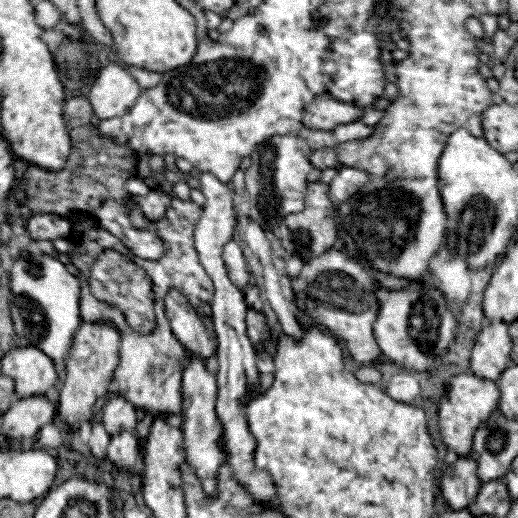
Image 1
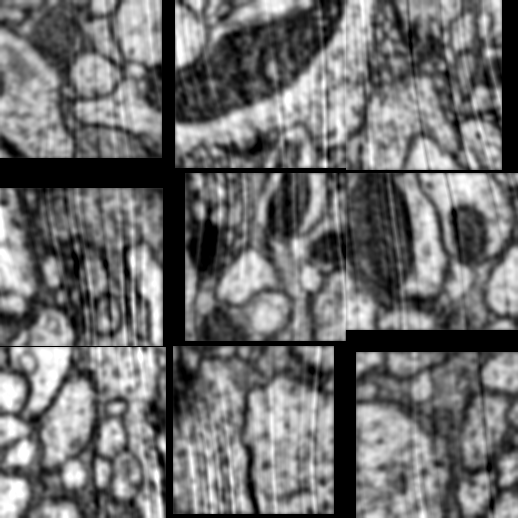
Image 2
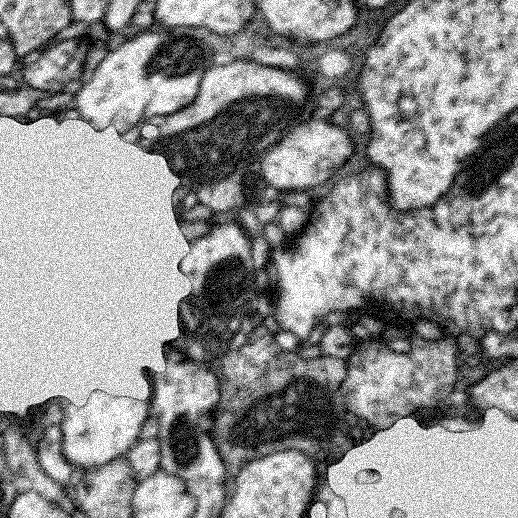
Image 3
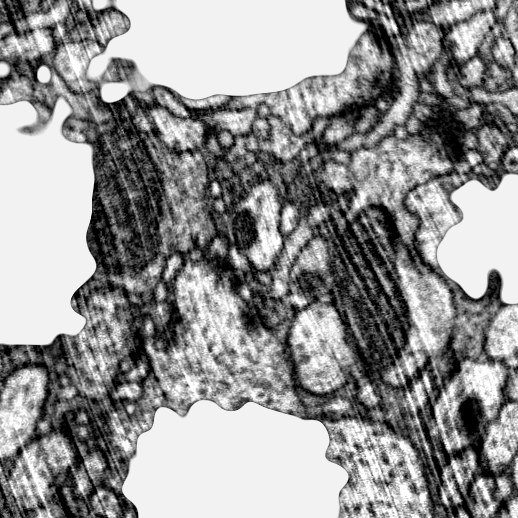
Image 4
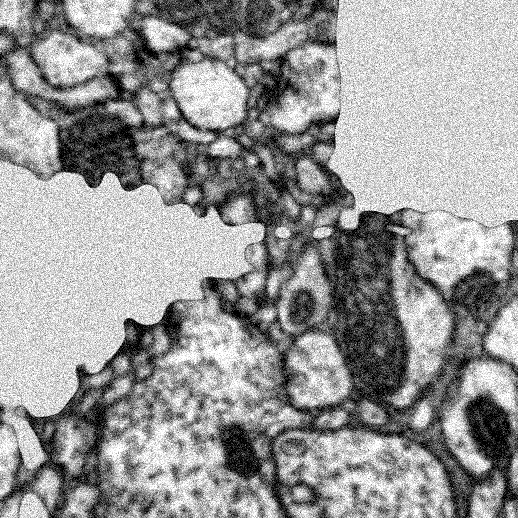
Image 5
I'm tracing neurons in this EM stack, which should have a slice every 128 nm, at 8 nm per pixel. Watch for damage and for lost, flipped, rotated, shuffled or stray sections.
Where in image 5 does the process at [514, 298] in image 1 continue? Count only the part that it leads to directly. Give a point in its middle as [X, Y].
[517, 338]

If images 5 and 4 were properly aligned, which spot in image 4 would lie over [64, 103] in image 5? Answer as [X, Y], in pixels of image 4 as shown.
[81, 109]

